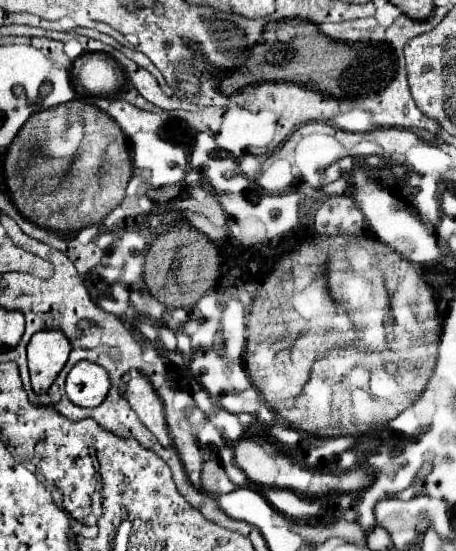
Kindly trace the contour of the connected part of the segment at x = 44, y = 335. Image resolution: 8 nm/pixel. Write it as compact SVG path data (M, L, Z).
M39 330L27 344L31 384L37 394L49 390L61 368L67 364L71 342L59 330Z

